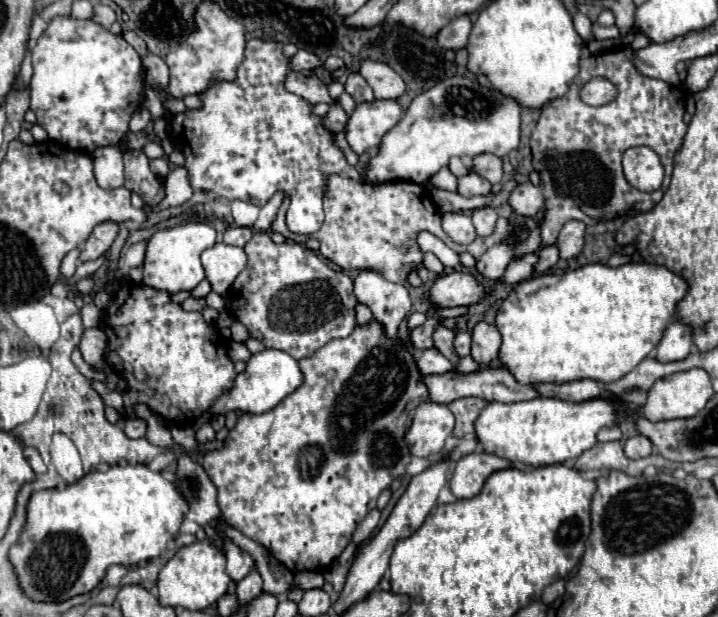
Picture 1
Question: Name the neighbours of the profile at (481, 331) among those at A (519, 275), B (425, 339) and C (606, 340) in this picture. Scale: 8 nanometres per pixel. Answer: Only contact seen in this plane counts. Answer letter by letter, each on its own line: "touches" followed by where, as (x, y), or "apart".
A: apart
B: apart
C: touches (501, 338)

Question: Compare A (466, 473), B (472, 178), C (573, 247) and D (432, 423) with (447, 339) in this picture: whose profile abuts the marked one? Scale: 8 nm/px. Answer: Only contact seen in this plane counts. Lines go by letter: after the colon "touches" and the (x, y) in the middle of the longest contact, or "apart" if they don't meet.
A: apart
B: apart
C: apart
D: apart

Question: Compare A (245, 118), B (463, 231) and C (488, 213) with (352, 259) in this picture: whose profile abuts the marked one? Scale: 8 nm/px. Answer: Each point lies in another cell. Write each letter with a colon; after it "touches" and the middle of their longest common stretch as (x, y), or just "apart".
A: touches (324, 192)
B: touches (449, 235)
C: touches (493, 229)

